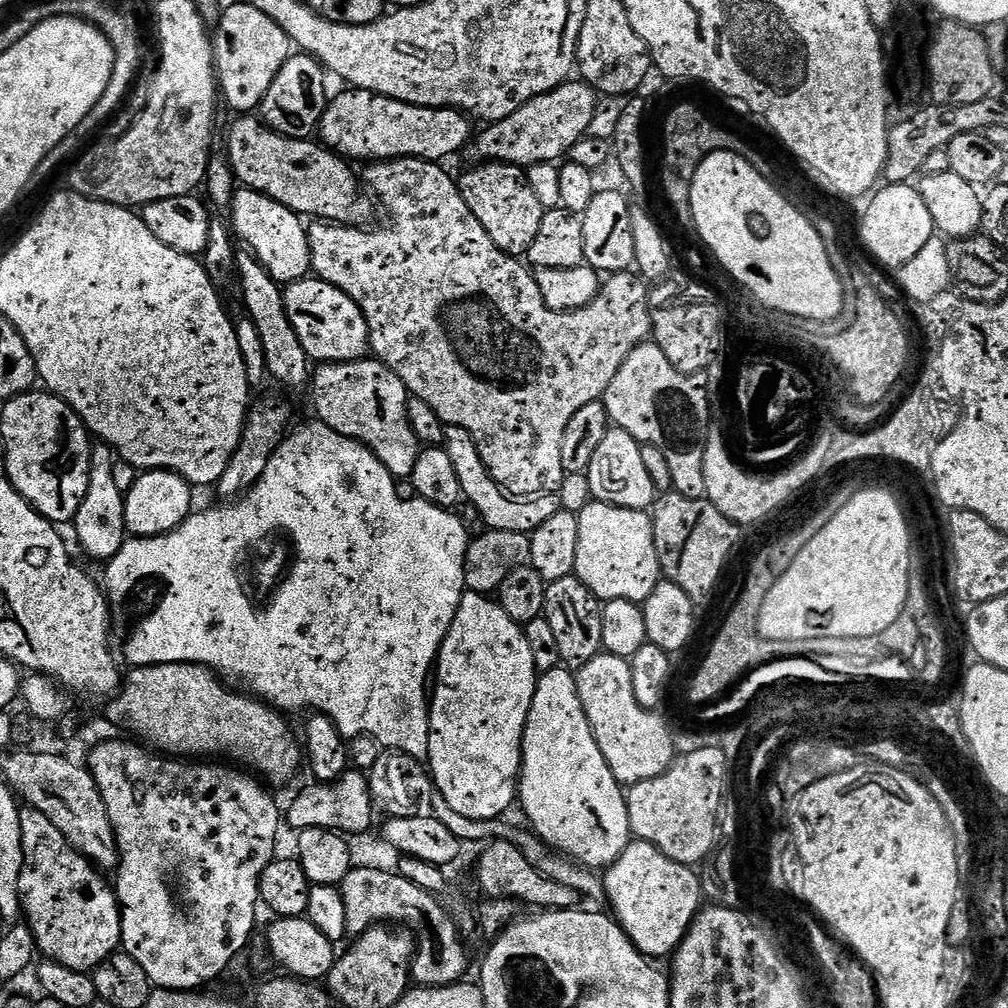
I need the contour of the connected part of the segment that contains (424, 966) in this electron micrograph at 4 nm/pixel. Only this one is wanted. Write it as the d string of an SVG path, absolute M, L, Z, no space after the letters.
M353 868L346 874L346 878L338 886L342 894L342 902L346 902L346 930L348 936L355 938L361 936L367 928L377 926L403 926L414 937L416 942L416 955L412 958L411 979L417 985L426 988L441 988L451 984L461 983L468 972L468 952L464 949L462 933L456 927L451 911L447 912L442 905L436 904L437 897L433 893L422 890L422 886L414 886L406 878L402 878L399 871L386 873L381 870Z

